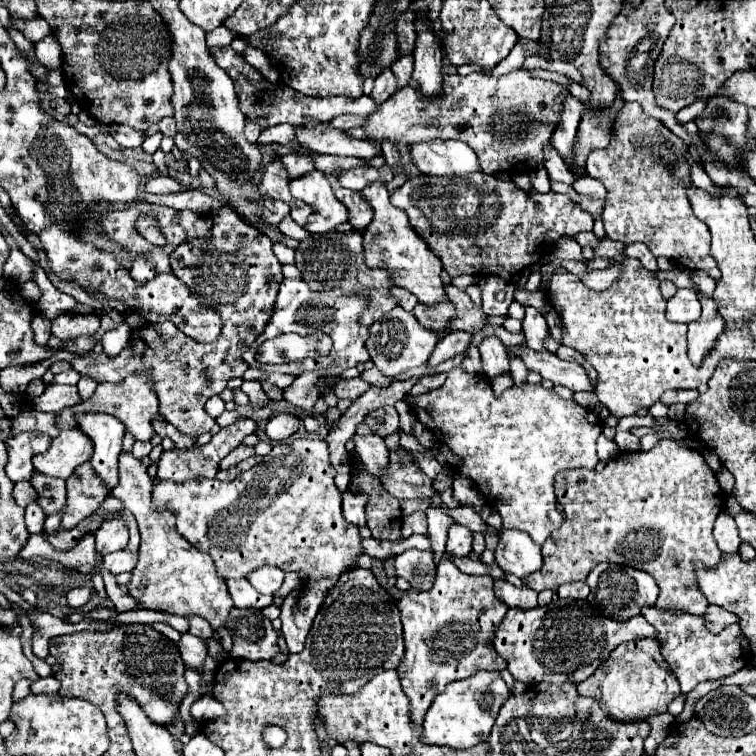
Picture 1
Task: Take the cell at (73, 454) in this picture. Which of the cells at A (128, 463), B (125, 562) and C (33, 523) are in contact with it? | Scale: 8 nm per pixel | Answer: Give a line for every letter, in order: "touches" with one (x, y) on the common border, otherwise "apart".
A: apart
B: apart
C: apart

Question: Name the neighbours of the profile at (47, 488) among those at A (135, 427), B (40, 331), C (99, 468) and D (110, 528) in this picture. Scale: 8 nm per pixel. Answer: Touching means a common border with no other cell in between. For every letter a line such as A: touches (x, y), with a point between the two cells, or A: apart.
A: apart
B: apart
C: apart
D: apart

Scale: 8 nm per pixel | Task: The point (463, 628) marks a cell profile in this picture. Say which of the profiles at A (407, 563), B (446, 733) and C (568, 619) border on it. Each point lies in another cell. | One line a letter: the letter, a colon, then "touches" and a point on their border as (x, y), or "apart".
A: touches (433, 583)
B: touches (455, 681)
C: touches (493, 643)

